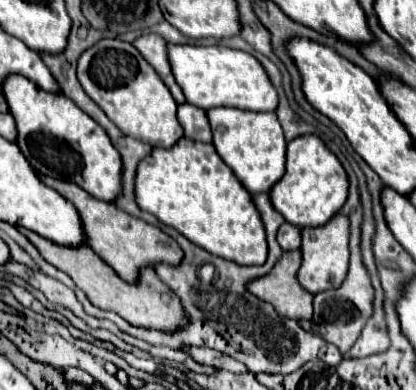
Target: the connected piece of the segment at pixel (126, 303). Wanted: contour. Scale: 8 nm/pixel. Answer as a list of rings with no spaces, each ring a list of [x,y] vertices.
[[[17,227],[17,229],[37,247],[37,251],[41,253],[41,257],[47,263],[51,263],[59,271],[67,273],[95,307],[115,311],[117,315],[121,315],[129,323],[135,323],[137,327],[175,331],[177,327],[185,325],[185,313],[181,313],[181,303],[179,303],[177,295],[173,295],[173,291],[169,287],[165,287],[165,283],[161,283],[161,279],[155,275],[153,269],[145,267],[139,271],[137,283],[125,283],[103,259],[99,259],[91,251],[89,245],[81,243],[79,247],[67,247],[67,245],[53,243],[49,239],[41,239],[41,235],[35,235],[33,231],[29,231],[25,227]]]

